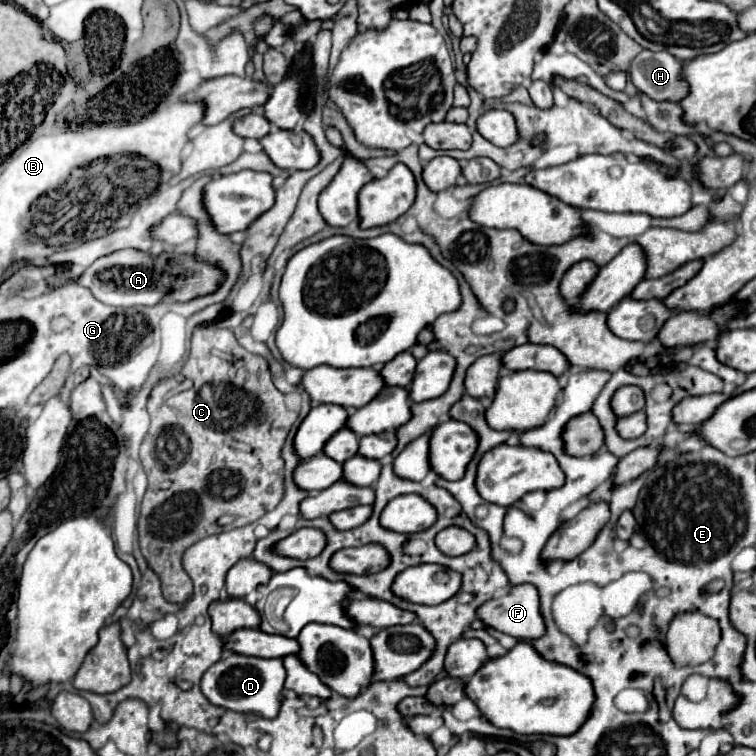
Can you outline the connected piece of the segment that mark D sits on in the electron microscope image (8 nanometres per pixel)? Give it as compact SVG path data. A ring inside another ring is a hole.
M233 653L227 659L219 659L205 671L201 679L201 691L213 705L239 713L257 713L261 717L273 719L279 713L283 681L285 669L281 659L261 659Z

